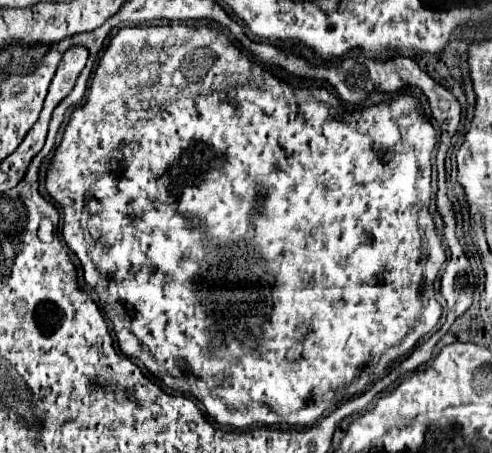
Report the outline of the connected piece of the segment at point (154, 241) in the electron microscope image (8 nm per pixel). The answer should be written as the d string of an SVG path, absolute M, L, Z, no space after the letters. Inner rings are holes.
M173 24L155 28L121 28L117 36L111 38L95 70L87 102L71 114L63 140L47 170L45 188L63 208L63 238L81 260L85 282L101 296L99 300L103 312L113 322L119 348L125 356L143 362L145 368L153 376L161 378L169 388L197 398L205 406L207 414L219 424L231 424L235 428L255 422L269 426L307 426L379 380L383 370L387 370L399 356L409 354L411 348L415 348L415 344L429 334L441 318L441 306L435 300L435 290L423 290L423 280L435 280L429 278L429 274L437 274L445 262L445 252L429 214L431 159L437 132L425 116L419 114L417 100L411 96L399 96L395 100L363 108L359 110L363 112L359 116L359 112L343 110L337 96L329 94L325 88L291 86L273 76L259 62L247 84L229 88L233 86L233 80L239 84L237 64L239 68L247 68L247 64L243 64L243 56L239 56L239 48L235 48L221 30L209 26L193 28ZM123 124L133 124L125 130L125 140ZM243 252L255 252L259 260L247 260ZM239 260L247 260L247 272L235 272L235 268L239 268ZM231 272L235 272L235 276L243 276L243 280L235 284L235 280L231 280ZM421 308L423 324L417 324Z

